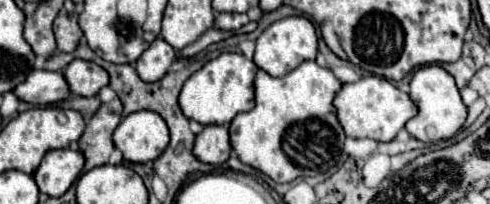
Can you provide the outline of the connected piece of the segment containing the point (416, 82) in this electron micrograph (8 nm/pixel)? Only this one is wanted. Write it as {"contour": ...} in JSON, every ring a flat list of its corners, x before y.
{"contour":[[440,65,422,67,412,75,410,81,410,99,416,103,418,113,406,123,406,131,424,143,436,143,442,139,450,139,456,135,456,131,466,121,466,105,462,103,462,97,458,93,456,81,452,75,448,75]]}

